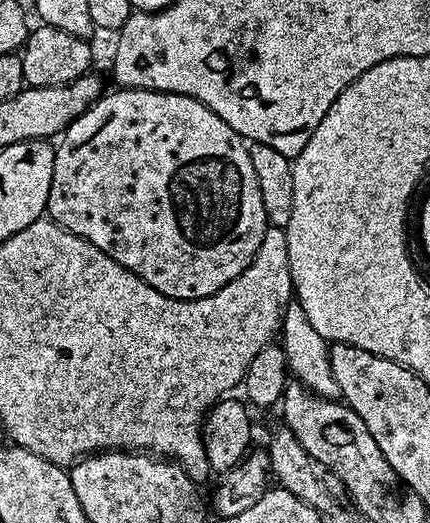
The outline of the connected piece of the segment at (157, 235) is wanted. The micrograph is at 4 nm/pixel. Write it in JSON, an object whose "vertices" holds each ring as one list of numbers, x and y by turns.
{"vertices":[[118,87,113,91,115,93,107,92,99,97,92,108,77,117,57,142,54,150,52,187,46,204,49,220,57,221,68,232,80,235,88,243,100,247,104,255,116,259,116,263,144,279,144,283,148,283,166,297,177,301,195,301,220,291,220,287,232,283,232,279,236,279,236,275,240,275,244,267,252,263,252,255,256,255,260,239,264,239,264,231,268,228,264,215,264,199,260,199,260,187,256,183,256,171,252,171,247,142,239,133,232,131,232,127,228,127,228,123,224,123,220,115,216,115,207,105,191,97,151,89]]}

